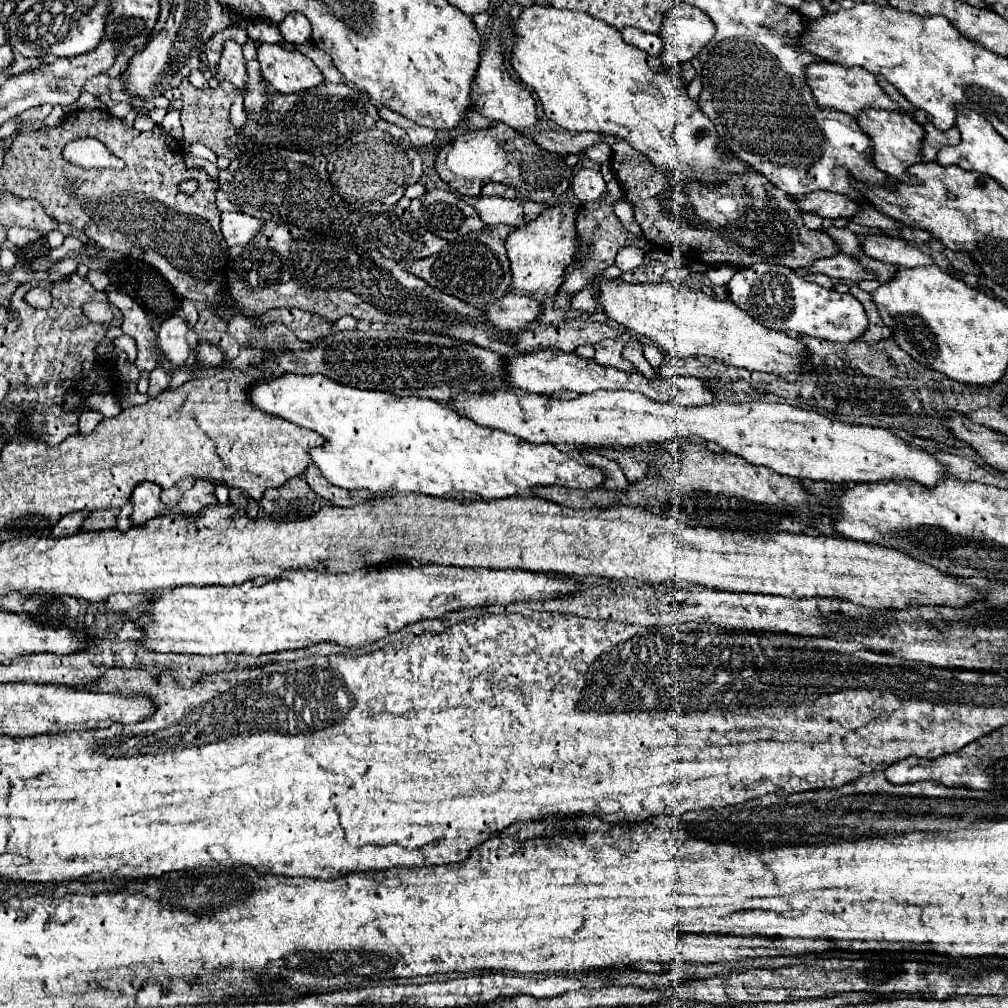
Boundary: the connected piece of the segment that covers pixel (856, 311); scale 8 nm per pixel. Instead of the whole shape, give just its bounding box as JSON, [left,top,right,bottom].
[729,264,867,342]

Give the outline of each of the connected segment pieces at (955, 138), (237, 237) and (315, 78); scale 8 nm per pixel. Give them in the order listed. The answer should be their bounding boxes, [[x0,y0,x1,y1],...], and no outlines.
[[921,124,961,162],[221,212,265,246],[257,44,323,94]]

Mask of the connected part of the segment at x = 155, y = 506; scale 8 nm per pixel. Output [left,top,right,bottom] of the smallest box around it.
[131,482,167,526]

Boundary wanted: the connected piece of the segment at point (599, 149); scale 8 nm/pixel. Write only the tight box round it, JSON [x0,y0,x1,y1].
[585,142,611,164]

